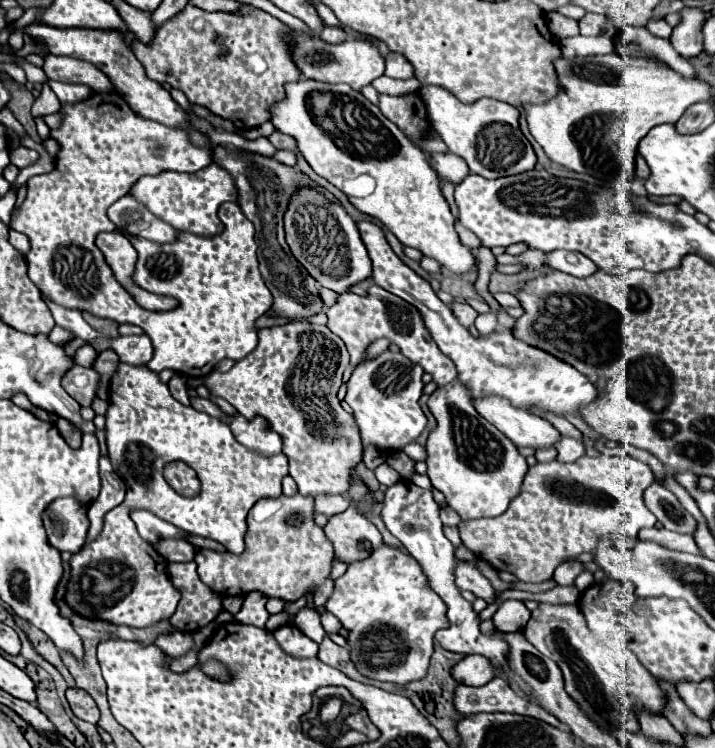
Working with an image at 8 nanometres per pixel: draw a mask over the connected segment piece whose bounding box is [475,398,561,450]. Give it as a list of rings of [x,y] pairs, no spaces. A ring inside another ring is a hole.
[[[483,398],[475,400],[477,412],[487,418],[493,426],[497,426],[515,446],[529,446],[529,448],[555,448],[561,440],[561,432],[549,424],[547,420],[515,408],[509,400],[501,398]]]

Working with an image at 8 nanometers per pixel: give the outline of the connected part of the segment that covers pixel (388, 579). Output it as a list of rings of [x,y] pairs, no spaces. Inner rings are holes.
[[[381,546],[369,558],[349,564],[347,572],[335,580],[335,592],[325,608],[349,630],[347,640],[357,670],[395,684],[421,680],[427,674],[433,636],[449,624],[447,606],[427,588],[419,562],[391,546]]]

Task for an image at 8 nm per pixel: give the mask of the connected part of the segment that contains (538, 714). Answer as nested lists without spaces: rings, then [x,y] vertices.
[[[499,676],[479,688],[469,688],[469,686],[457,688],[455,708],[465,716],[477,712],[513,712],[513,714],[523,714],[543,720],[557,728],[561,726],[561,722],[553,714],[549,714],[547,710],[543,710],[541,706],[529,700],[519,698],[519,694],[511,690],[511,686]]]

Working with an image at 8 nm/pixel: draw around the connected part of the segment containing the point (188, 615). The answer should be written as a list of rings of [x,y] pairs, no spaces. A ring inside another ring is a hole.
[[[195,562],[169,564],[167,574],[171,584],[181,592],[177,612],[171,616],[171,624],[175,626],[175,630],[195,632],[197,628],[207,626],[217,616],[217,612],[223,610],[223,596],[211,592],[211,588],[207,588],[199,580]]]

